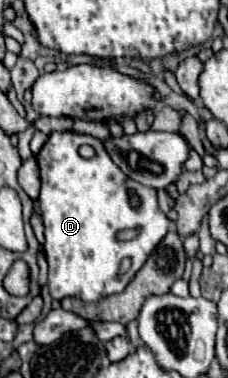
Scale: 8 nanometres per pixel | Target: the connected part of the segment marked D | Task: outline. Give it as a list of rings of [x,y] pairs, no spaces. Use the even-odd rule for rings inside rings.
[[[74,131],[50,133],[48,141],[36,155],[36,161],[41,179],[38,207],[46,237],[44,253],[48,259],[47,287],[50,295],[54,299],[80,297],[84,301],[98,301],[112,293],[120,293],[168,233],[170,221],[158,209],[156,191],[126,177],[118,165],[114,165],[104,145],[90,135],[78,135]],[[80,145],[92,145],[95,156],[92,159],[80,157]],[[126,189],[138,191],[142,199],[138,209],[130,207]],[[136,225],[142,227],[142,233],[136,239],[126,243],[114,239],[118,231]],[[124,255],[132,261],[132,267],[118,279]]]

